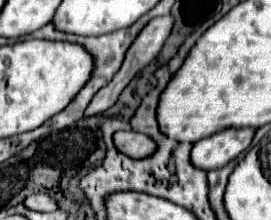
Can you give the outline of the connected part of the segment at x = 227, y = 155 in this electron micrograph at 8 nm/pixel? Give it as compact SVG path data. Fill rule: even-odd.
M224 130L224 134L214 134L212 138L204 138L204 142L196 142L190 152L190 162L208 172L226 166L240 152L250 146L254 130Z

